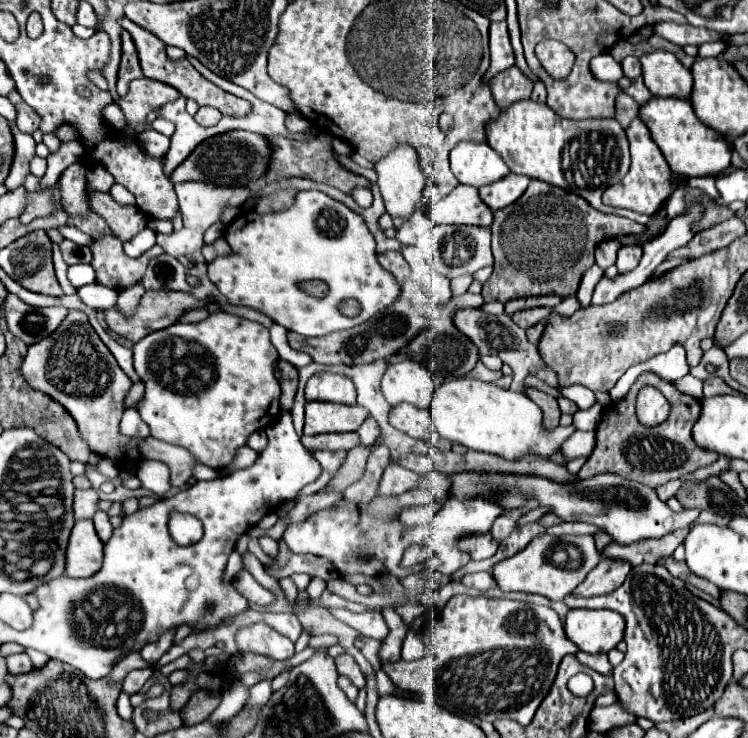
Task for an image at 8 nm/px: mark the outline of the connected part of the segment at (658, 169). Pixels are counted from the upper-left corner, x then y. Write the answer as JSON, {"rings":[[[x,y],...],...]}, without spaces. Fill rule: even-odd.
{"rings":[[[640,118],[632,120],[632,124],[626,128],[626,136],[628,136],[628,142],[630,142],[630,158],[632,158],[630,170],[618,184],[604,190],[602,202],[608,204],[608,206],[614,206],[614,208],[628,208],[628,210],[636,210],[640,214],[652,216],[672,196],[674,184],[688,180],[688,176],[676,174],[676,172],[670,170],[666,158],[662,156],[662,152],[658,150],[658,146],[650,138],[650,132]]]}

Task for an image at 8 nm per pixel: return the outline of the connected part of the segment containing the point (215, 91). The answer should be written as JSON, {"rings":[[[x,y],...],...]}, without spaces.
{"rings":[[[122,16],[122,28],[130,32],[134,44],[138,46],[138,58],[140,58],[140,66],[142,66],[142,72],[146,78],[152,78],[152,80],[160,80],[164,84],[170,84],[174,86],[182,96],[190,98],[190,100],[196,100],[200,106],[212,106],[216,110],[220,110],[224,116],[244,116],[248,110],[250,110],[250,104],[246,100],[240,100],[224,90],[220,90],[218,86],[214,86],[210,80],[206,80],[186,58],[180,58],[180,60],[172,60],[166,56],[166,46],[160,38],[156,38],[152,32],[136,26],[132,20],[128,20],[126,16]]]}

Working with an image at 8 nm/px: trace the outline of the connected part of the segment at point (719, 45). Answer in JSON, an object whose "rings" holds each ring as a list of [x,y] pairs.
{"rings":[[[708,42],[708,44],[702,44],[700,46],[700,56],[714,56],[714,58],[720,58],[724,52],[726,52],[728,44],[726,42]]]}

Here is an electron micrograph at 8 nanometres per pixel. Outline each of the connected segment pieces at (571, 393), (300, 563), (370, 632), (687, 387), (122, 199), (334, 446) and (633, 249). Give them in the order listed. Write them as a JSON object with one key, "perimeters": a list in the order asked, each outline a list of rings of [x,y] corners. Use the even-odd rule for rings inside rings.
{"perimeters":[[[[570,386],[570,388],[560,388],[560,392],[566,396],[566,398],[570,398],[570,400],[574,400],[576,404],[578,404],[578,408],[590,408],[594,402],[596,402],[596,396],[594,396],[594,392],[592,390],[584,390],[582,386]]],[[[294,554],[294,556],[284,564],[282,570],[278,570],[278,572],[268,572],[268,574],[270,574],[272,578],[276,578],[276,580],[282,580],[282,578],[294,574],[294,572],[304,572],[304,574],[308,574],[308,576],[312,576],[312,578],[320,578],[320,580],[324,580],[324,582],[330,582],[330,580],[340,578],[340,574],[332,568],[332,564],[330,564],[326,558],[314,556],[314,554]]],[[[336,608],[328,609],[338,620],[346,622],[348,626],[352,626],[354,630],[360,632],[360,636],[364,638],[376,638],[376,640],[384,640],[384,636],[388,634],[388,626],[382,618],[382,614],[378,610],[368,610],[362,614],[354,614],[348,610],[336,610]]],[[[690,374],[688,376],[684,376],[682,380],[680,380],[680,384],[676,384],[674,382],[674,386],[680,390],[680,392],[684,392],[684,394],[692,394],[694,398],[702,398],[702,380],[696,380],[696,378],[692,378]]],[[[114,184],[114,188],[112,188],[112,198],[116,200],[116,202],[120,202],[120,204],[126,204],[126,206],[136,206],[136,200],[134,200],[134,196],[124,188],[124,186],[120,186],[120,184]]],[[[350,432],[350,434],[316,434],[316,436],[302,436],[300,440],[302,440],[304,448],[308,448],[308,450],[352,450],[360,442],[356,432]]],[[[624,246],[618,250],[618,258],[616,258],[616,268],[618,268],[618,274],[626,274],[626,272],[632,272],[640,258],[642,258],[642,246]]]]}

